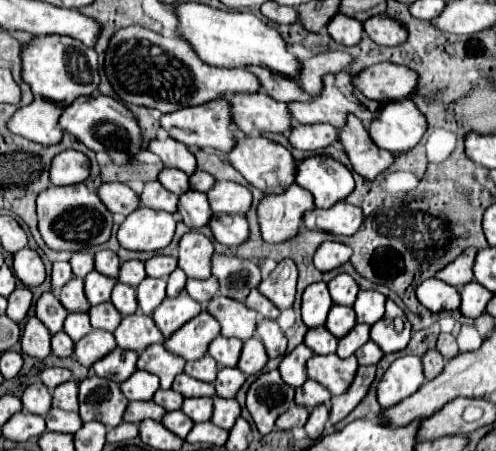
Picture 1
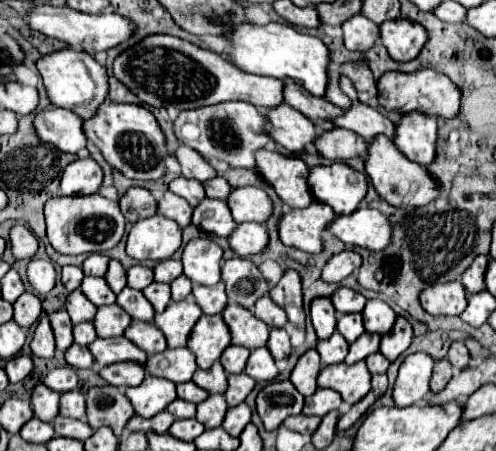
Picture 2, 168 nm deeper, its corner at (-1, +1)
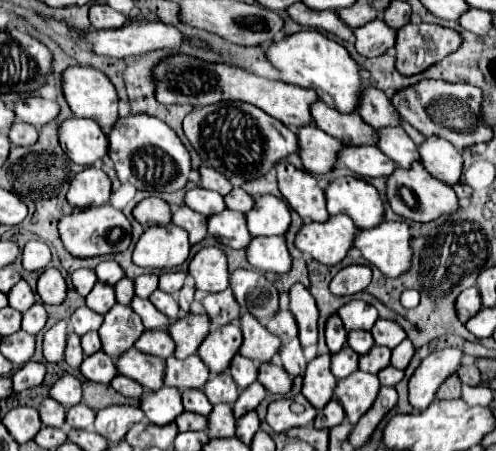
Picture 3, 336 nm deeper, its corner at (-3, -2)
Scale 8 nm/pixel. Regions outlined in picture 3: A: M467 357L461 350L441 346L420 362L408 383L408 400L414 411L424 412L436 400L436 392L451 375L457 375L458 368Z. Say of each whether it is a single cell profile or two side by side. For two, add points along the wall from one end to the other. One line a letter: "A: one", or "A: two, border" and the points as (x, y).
A: one

